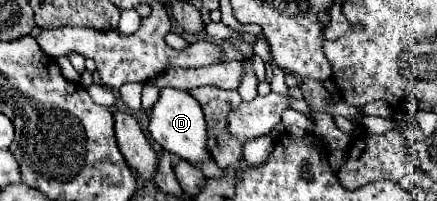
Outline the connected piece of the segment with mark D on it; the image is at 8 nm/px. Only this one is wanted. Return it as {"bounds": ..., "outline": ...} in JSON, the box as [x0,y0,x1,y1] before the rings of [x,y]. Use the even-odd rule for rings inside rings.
{"bounds":[150,89,212,167],"outline":[[[162,89],[160,91],[160,99],[158,103],[152,107],[150,111],[150,135],[152,139],[168,153],[174,153],[178,157],[182,157],[184,161],[200,167],[200,163],[212,159],[206,147],[206,139],[208,139],[208,131],[206,131],[206,119],[202,113],[200,103],[184,89]]]}

